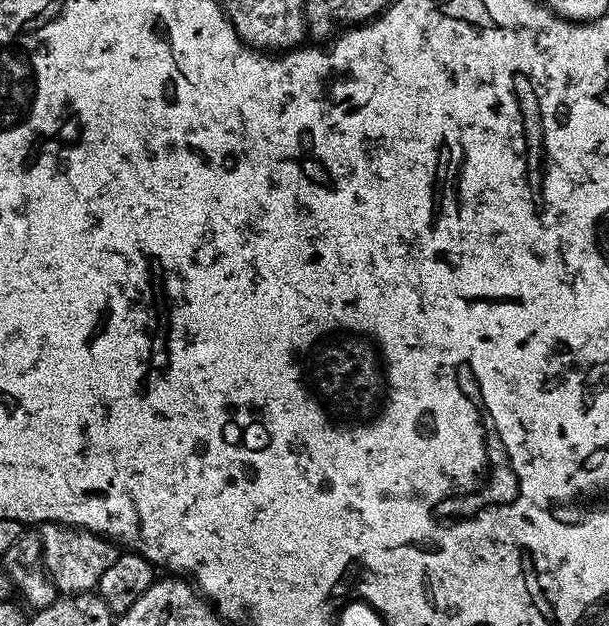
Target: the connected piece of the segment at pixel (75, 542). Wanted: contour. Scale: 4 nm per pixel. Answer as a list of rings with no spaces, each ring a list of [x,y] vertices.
[[[45,522],[37,531],[43,549],[43,567],[58,593],[63,596],[94,591],[99,585],[101,572],[105,572],[117,556],[116,543],[89,530],[63,526],[59,522]]]

